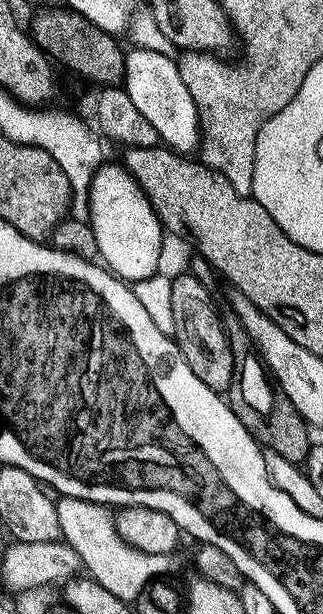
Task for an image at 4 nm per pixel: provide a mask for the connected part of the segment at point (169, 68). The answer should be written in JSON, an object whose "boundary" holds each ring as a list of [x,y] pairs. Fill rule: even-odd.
{"boundary":[[[128,48],[122,84],[133,99],[134,106],[153,125],[166,148],[184,155],[194,154],[198,150],[201,138],[197,107],[193,103],[193,95],[189,95],[189,87],[185,87],[185,79],[181,79],[178,64],[172,58],[154,51]]]}

